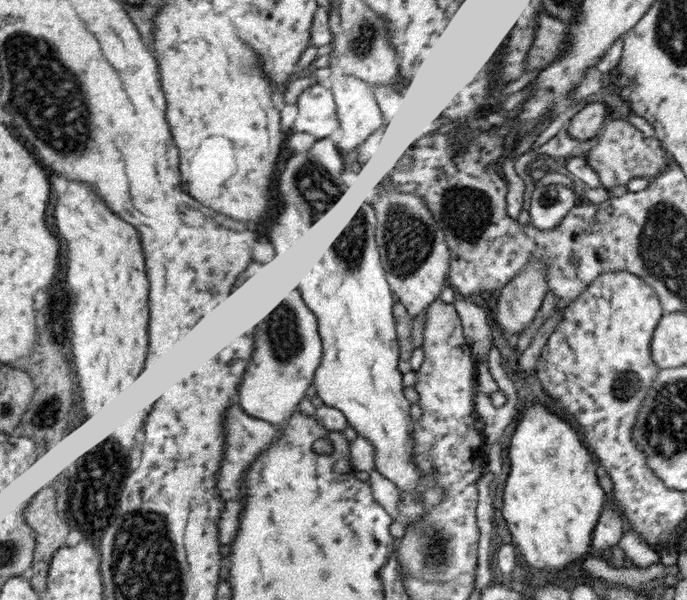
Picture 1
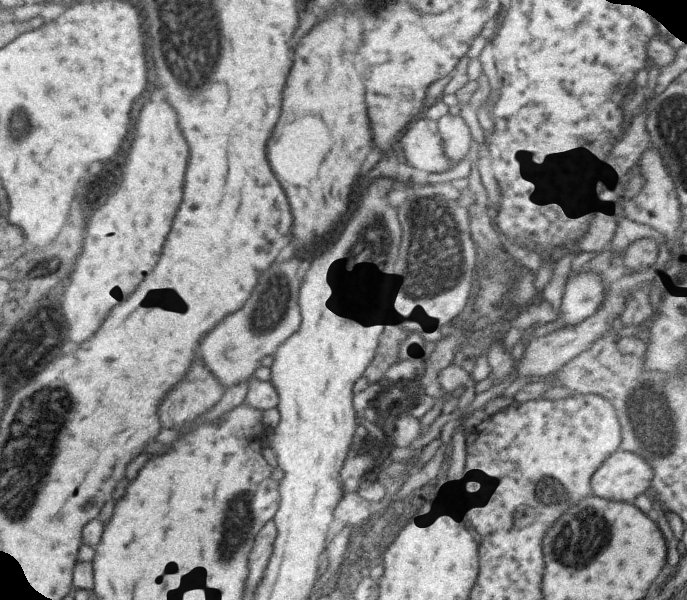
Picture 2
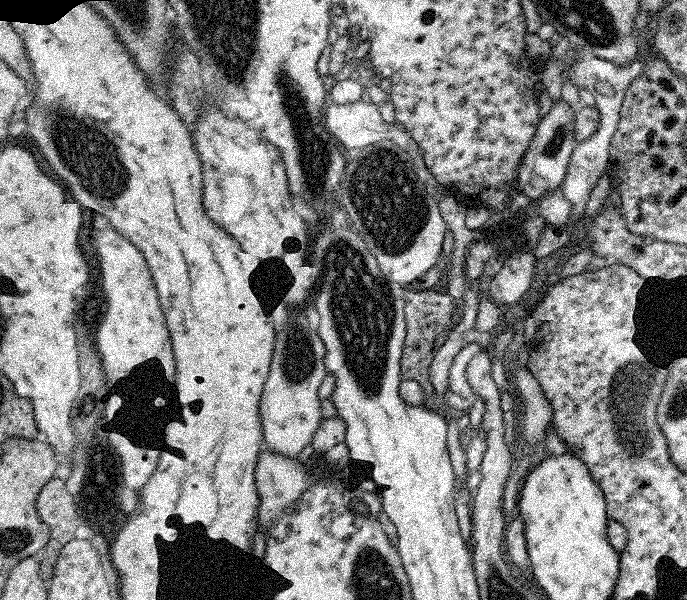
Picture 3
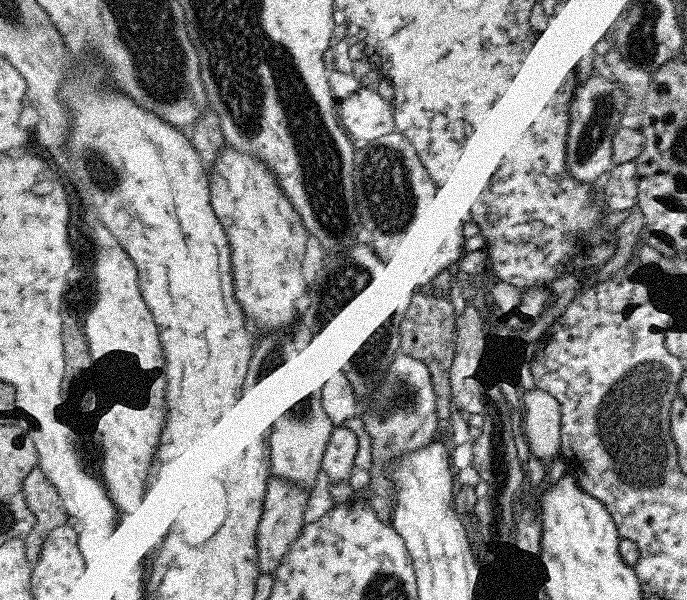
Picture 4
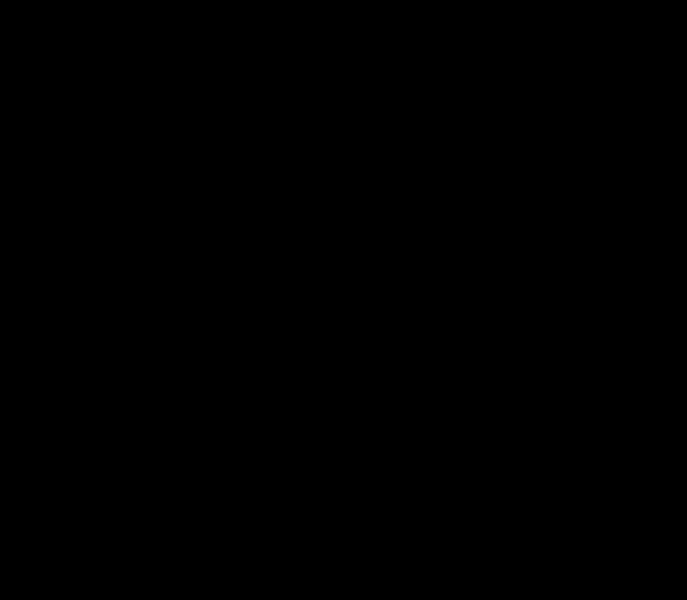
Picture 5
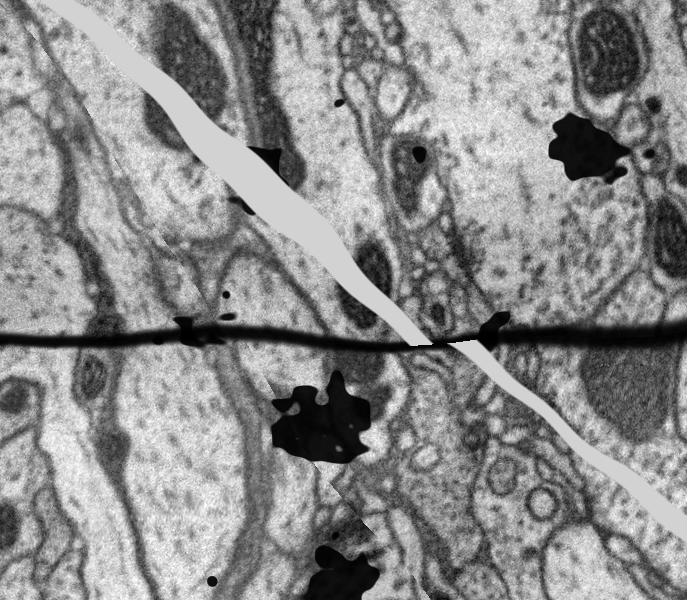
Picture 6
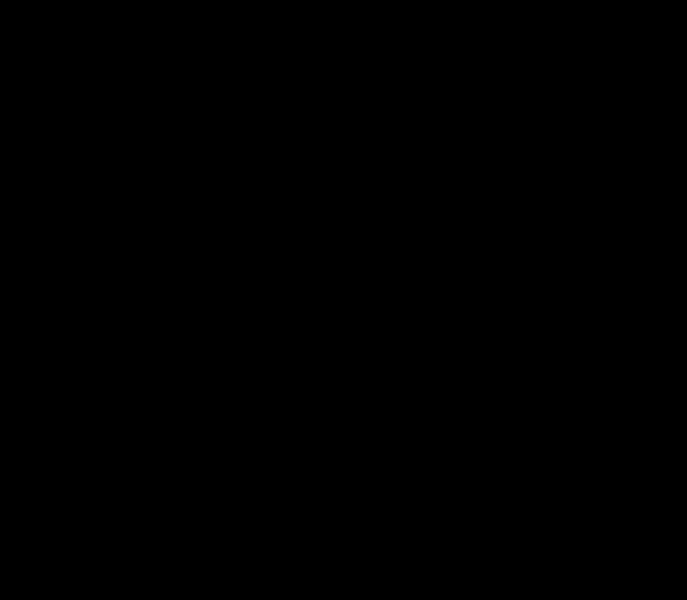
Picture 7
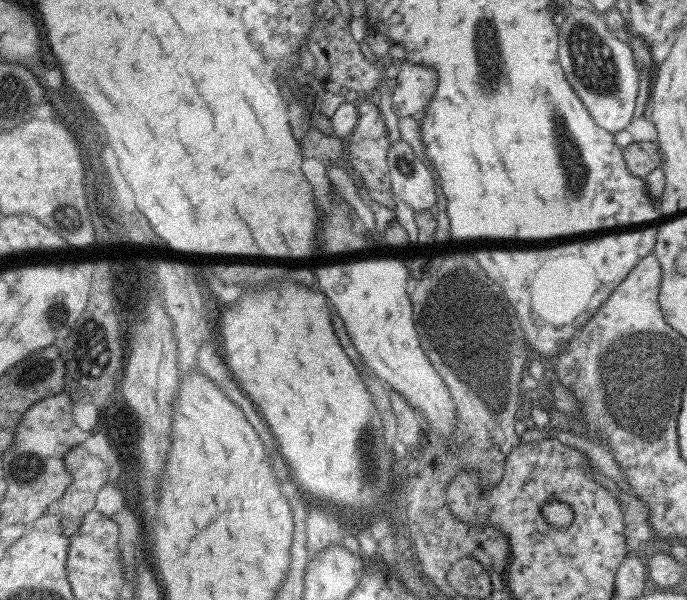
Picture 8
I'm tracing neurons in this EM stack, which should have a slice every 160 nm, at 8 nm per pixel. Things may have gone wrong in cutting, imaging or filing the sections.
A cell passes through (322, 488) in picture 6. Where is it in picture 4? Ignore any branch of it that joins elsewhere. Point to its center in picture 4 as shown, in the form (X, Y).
(342, 450)

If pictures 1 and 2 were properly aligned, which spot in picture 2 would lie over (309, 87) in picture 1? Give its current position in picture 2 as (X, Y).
(419, 110)

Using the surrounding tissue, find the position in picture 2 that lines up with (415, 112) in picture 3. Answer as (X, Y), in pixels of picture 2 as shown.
(502, 174)

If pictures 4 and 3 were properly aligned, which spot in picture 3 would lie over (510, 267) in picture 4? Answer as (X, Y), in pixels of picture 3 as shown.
(489, 254)

